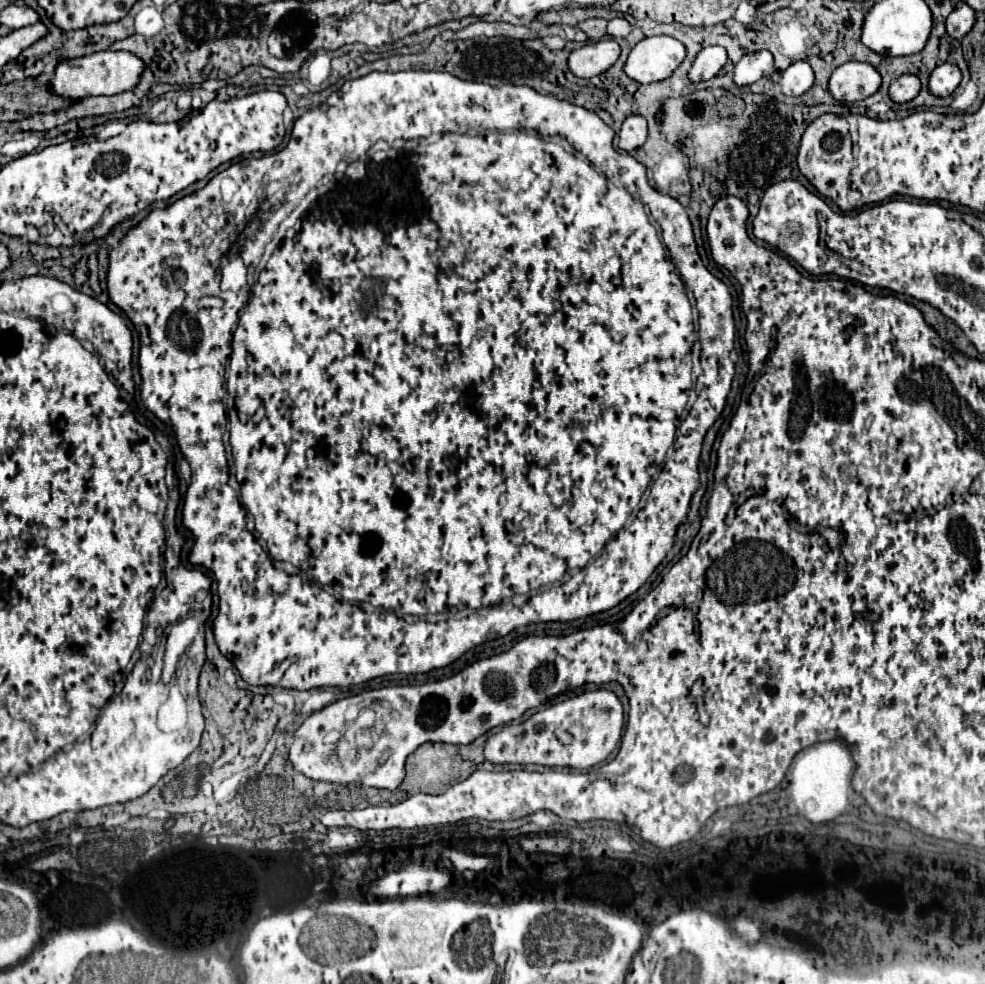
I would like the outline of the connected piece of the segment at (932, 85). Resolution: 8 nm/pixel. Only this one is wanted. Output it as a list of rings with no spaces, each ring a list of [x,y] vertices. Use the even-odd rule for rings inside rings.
[[[941,64],[933,70],[931,78],[929,78],[929,90],[935,96],[949,96],[953,94],[953,90],[959,86],[961,82],[961,70],[953,64]]]

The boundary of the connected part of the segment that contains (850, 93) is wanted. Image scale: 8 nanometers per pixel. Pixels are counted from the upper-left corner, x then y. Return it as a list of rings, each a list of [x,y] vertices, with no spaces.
[[[849,62],[839,66],[831,80],[829,90],[839,102],[855,102],[875,94],[881,86],[881,74],[871,64]]]

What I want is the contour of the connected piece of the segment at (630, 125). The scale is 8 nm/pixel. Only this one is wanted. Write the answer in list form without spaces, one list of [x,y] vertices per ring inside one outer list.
[[[629,116],[619,132],[619,148],[631,152],[647,140],[647,120],[643,116]]]

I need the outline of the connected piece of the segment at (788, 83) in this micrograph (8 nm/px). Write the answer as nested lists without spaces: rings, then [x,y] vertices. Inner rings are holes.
[[[799,60],[791,64],[781,76],[781,90],[785,96],[801,96],[813,86],[813,70],[807,62]]]

